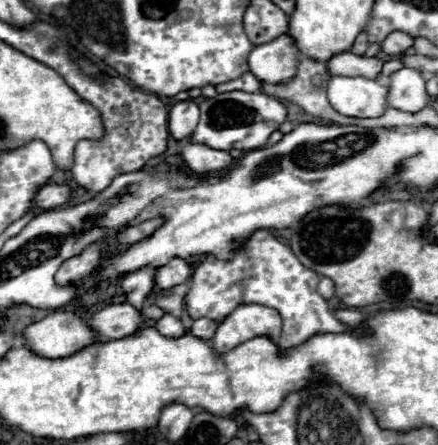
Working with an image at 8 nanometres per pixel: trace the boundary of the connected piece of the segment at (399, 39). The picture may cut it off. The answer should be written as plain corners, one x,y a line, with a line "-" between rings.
393,31
393,33
381,43
381,49
383,49
387,55
395,55
395,57
399,57
399,55
405,53
411,45
413,45
413,37
411,37
409,33

